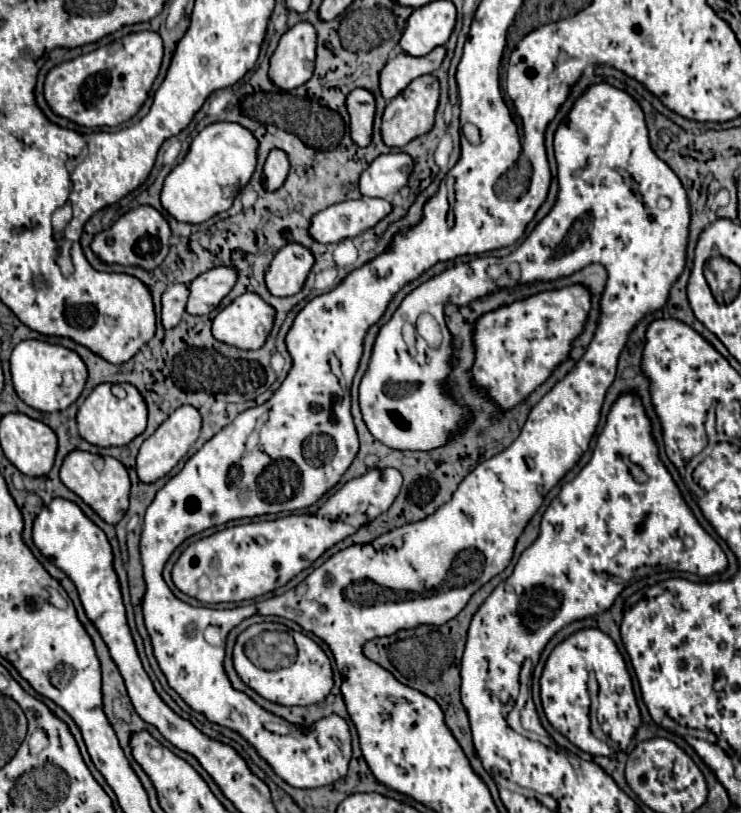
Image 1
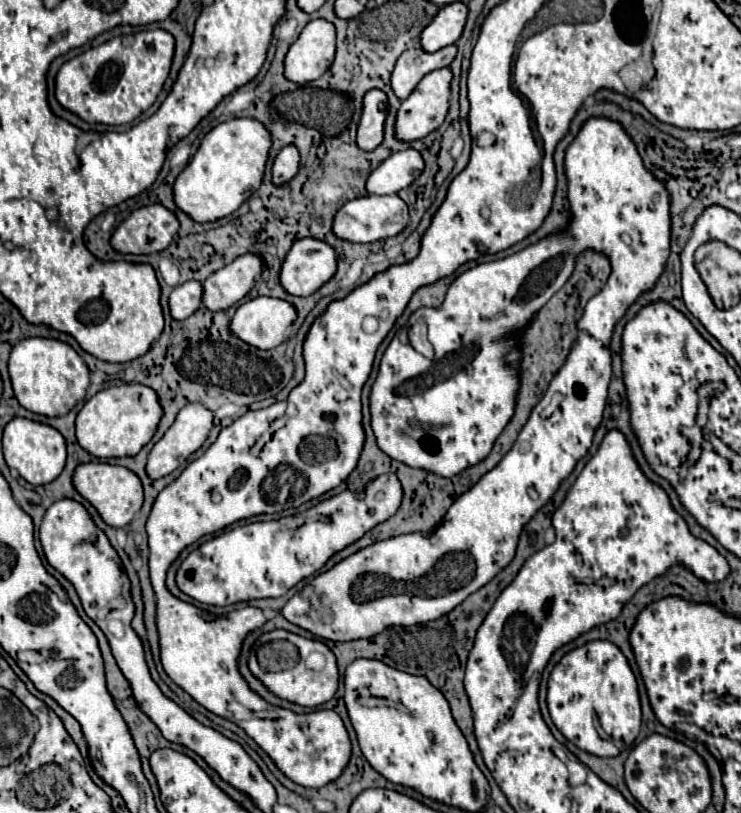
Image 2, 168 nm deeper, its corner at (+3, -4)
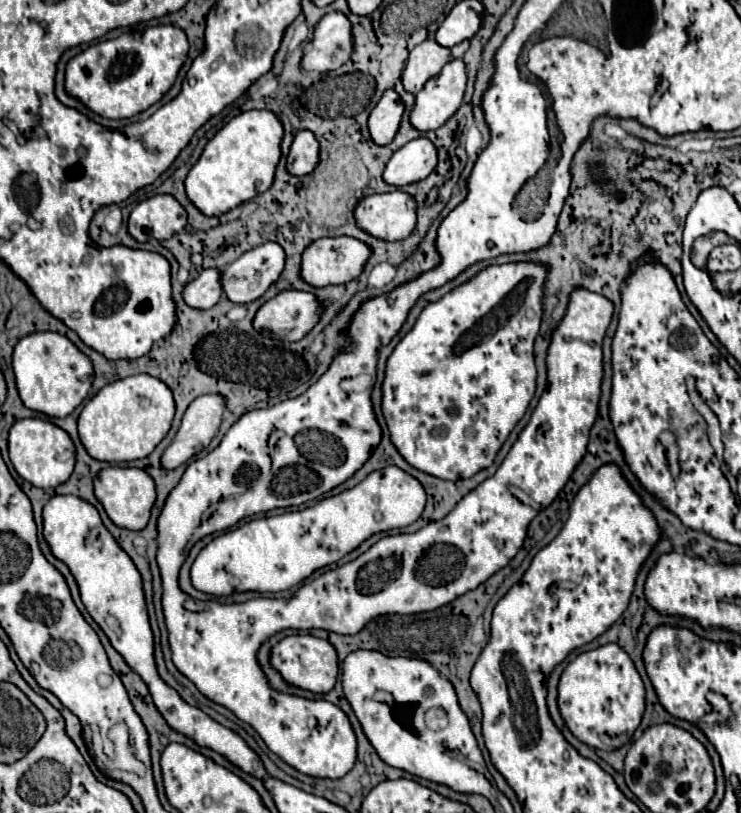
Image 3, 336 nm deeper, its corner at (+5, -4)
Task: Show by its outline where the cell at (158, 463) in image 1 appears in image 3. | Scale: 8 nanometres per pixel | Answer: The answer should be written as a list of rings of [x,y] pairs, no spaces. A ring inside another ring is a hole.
[[[201,395],[185,411],[181,427],[171,445],[161,455],[165,469],[177,469],[205,449],[219,431],[225,405],[219,395]]]

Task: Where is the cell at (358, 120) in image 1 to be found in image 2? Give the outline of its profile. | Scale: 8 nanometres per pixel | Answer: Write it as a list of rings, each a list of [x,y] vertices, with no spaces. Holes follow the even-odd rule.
[[[371,89],[363,101],[363,115],[357,129],[357,145],[373,151],[383,141],[383,125],[387,119],[387,95],[381,89]],[[383,103],[383,111],[381,111]]]

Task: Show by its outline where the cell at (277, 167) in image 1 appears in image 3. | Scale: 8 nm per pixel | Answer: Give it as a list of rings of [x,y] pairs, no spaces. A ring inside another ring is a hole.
[[[299,131],[287,155],[287,171],[291,175],[307,175],[319,163],[319,145],[311,131]]]

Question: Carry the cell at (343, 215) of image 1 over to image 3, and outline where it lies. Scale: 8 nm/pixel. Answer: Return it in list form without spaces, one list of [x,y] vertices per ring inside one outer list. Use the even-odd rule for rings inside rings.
[[[391,191],[359,199],[353,215],[361,231],[383,241],[401,241],[407,239],[415,229],[415,211],[417,203],[411,195]]]

